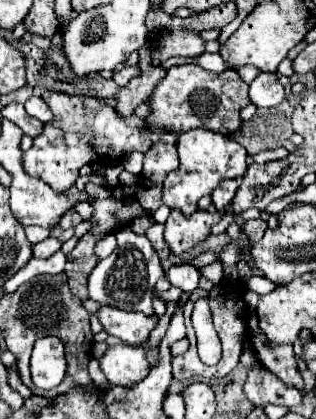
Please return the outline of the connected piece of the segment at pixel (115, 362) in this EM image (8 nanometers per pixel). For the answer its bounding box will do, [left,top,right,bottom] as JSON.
[100,345,150,387]

